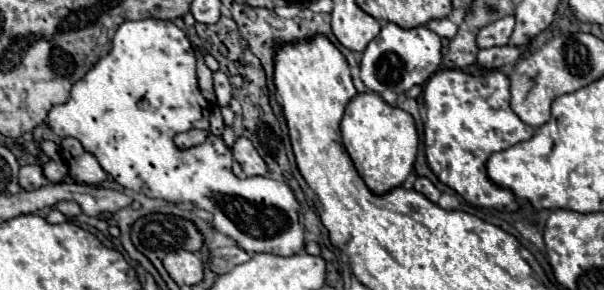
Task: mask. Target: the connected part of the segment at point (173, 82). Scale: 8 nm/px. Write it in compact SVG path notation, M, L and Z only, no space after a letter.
M148 18L148 20L132 20L132 22L124 22L114 38L112 38L112 50L108 52L108 56L104 56L80 82L76 82L72 86L72 94L70 94L70 100L66 104L60 104L60 106L54 106L50 112L48 112L48 126L52 128L54 134L58 134L60 138L66 138L66 136L72 136L76 140L82 142L84 150L88 150L90 154L96 156L96 160L100 162L100 166L120 184L124 186L126 190L132 190L132 192L142 192L146 194L148 198L160 198L160 200L166 200L166 202L172 202L172 204L182 204L182 202L188 202L200 210L206 210L212 214L212 226L216 232L222 232L226 234L228 238L232 238L238 248L242 248L244 252L268 252L268 254L274 254L274 256L292 256L292 254L298 254L304 250L304 226L300 222L300 204L298 200L294 198L292 190L284 184L284 182L278 182L274 178L266 178L266 176L252 176L252 178L236 178L232 174L232 154L230 154L230 148L226 146L224 138L222 136L214 136L214 134L208 134L206 136L206 142L200 144L200 146L194 146L190 150L178 150L172 142L172 138L178 134L178 132L186 132L190 128L200 128L200 130L210 130L210 104L208 100L200 94L198 90L198 78L196 78L196 56L194 56L194 50L190 46L190 40L186 38L186 34L174 24L174 22L168 22L168 20L154 20L154 18Z

